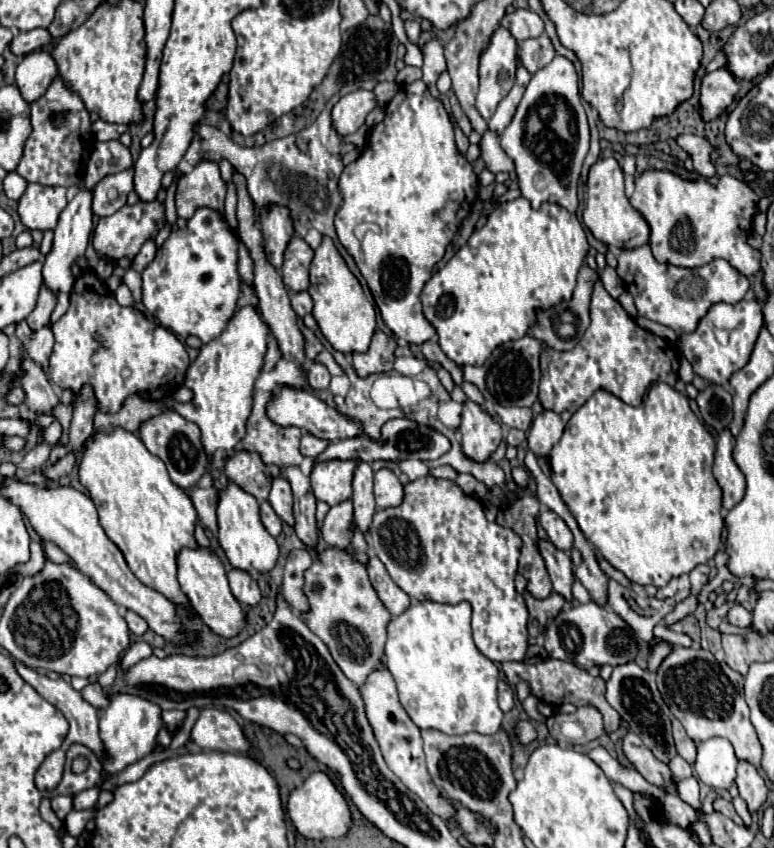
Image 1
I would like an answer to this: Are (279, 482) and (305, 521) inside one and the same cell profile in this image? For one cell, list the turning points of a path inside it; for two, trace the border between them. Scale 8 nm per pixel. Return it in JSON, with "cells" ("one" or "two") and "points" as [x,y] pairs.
{"cells":"two","points":[[283,474],[284,477],[289,481],[289,484],[292,488],[292,511],[295,519],[294,527]]}

